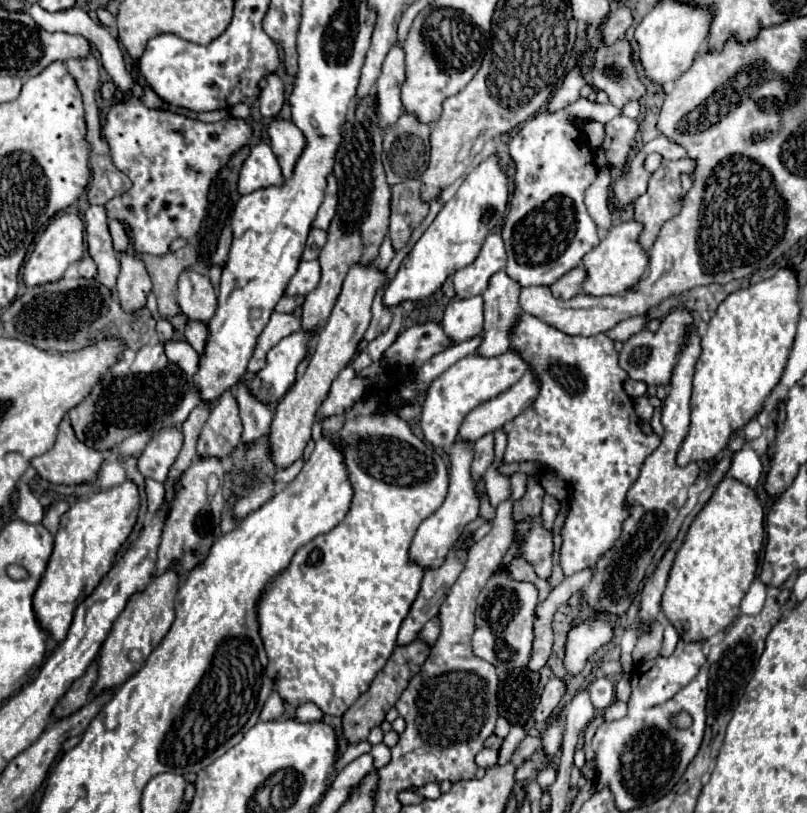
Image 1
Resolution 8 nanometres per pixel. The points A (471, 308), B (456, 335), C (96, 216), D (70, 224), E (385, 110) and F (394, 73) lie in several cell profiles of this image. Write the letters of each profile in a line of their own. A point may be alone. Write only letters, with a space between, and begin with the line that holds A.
A B
C
D
E F

